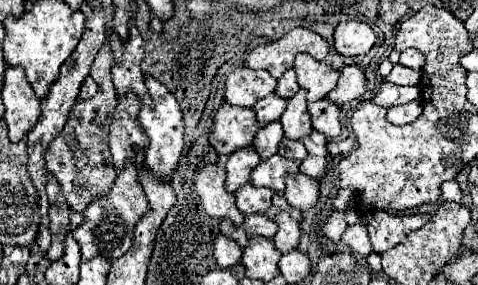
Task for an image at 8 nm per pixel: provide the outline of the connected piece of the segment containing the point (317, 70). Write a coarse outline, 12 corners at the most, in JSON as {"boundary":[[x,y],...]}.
{"boundary":[[298,53],[294,71],[308,101],[324,99],[340,71]]}

